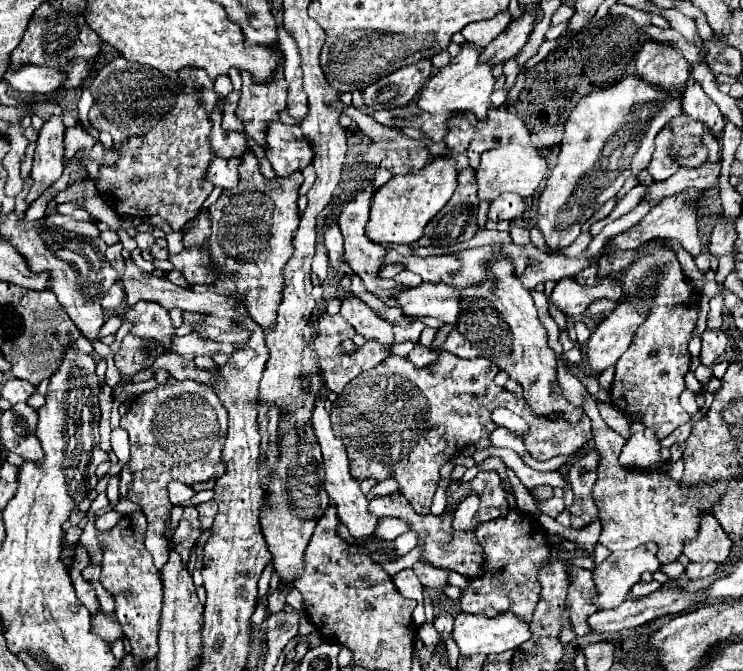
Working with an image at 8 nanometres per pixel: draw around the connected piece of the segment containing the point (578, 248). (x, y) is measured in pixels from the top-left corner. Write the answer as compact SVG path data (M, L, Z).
M584 232L584 234L580 234L568 248L564 248L564 250L560 250L560 252L556 252L556 254L564 254L564 256L568 256L568 258L576 258L582 250L588 248L590 242L592 242L592 234L590 234L590 232Z

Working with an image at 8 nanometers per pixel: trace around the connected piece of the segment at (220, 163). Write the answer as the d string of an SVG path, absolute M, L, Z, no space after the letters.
M216 158L210 168L206 178L214 184L220 186L224 190L232 190L238 184L238 166L240 166L240 158Z

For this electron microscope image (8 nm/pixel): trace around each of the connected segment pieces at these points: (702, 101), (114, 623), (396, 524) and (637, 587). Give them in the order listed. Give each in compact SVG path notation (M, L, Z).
M690 74L690 80L686 82L686 90L682 94L682 110L690 118L700 118L706 126L710 126L714 130L716 136L724 128L724 116L722 116L720 108L712 102L712 98L706 96L700 82L694 80L692 74Z
M100 610L92 618L92 632L96 632L96 636L100 636L108 644L112 644L112 640L122 640L124 638L120 622L116 620L116 614L104 616L104 612L100 612Z
M382 518L378 528L376 528L376 536L382 538L382 540L394 540L398 538L400 534L408 532L408 522L406 520L396 520L396 518Z
M652 580L652 582L648 582L648 584L644 584L644 582L638 582L638 584L634 584L634 586L632 586L632 594L642 598L642 596L648 596L648 594L652 594L652 592L654 592L654 590L658 590L660 586L662 586L662 584L658 584L658 582L654 582L654 580Z

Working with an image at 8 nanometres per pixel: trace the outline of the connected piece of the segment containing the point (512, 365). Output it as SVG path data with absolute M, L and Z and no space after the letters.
M496 260L492 264L488 264L490 274L496 274L498 280L496 284L486 282L478 288L462 288L462 310L460 310L460 318L458 318L458 332L464 334L474 346L478 346L482 350L482 356L492 360L500 370L506 370L510 374L510 378L518 380L524 388L524 400L528 402L531 412L535 417L549 418L550 415L556 418L562 418L570 424L578 424L582 418L582 408L580 406L572 406L564 394L562 394L562 386L558 384L558 376L556 376L556 354L554 350L548 346L548 336L546 336L546 328L540 324L538 320L538 310L534 306L534 300L530 296L530 292L520 284L520 280L512 274L512 262L510 260Z

